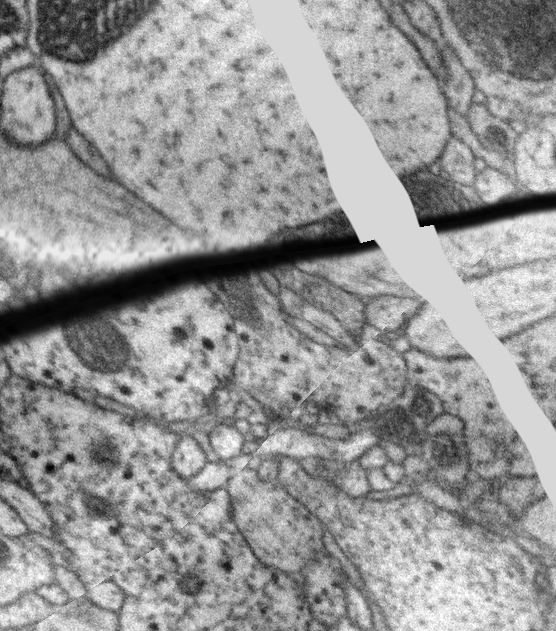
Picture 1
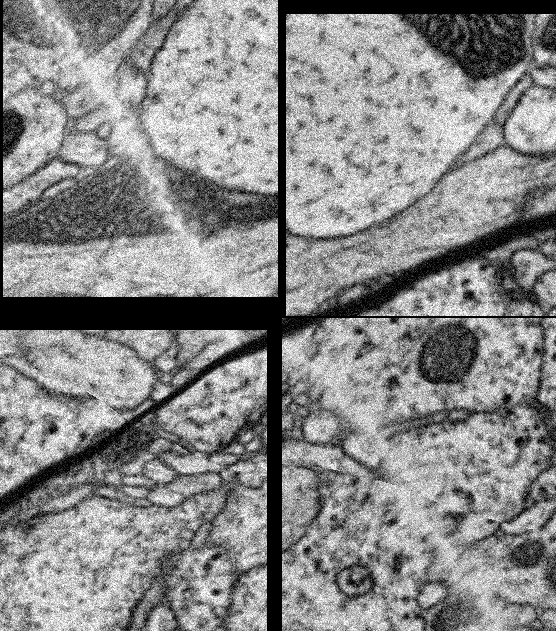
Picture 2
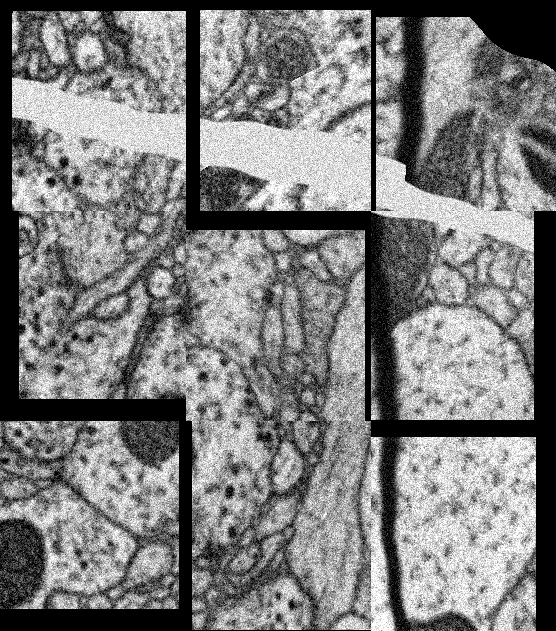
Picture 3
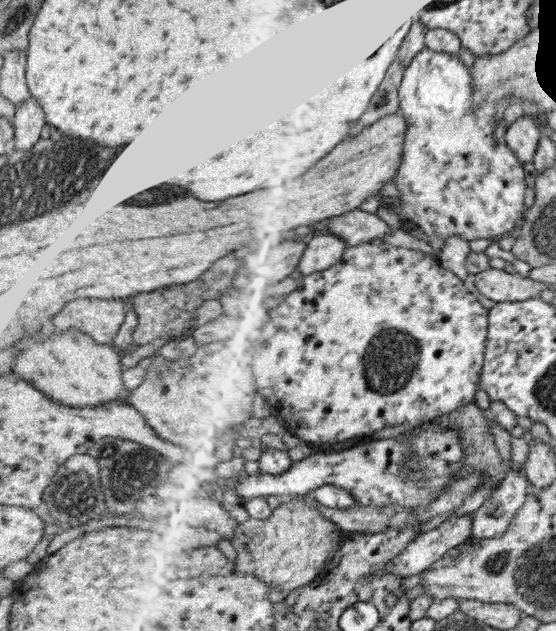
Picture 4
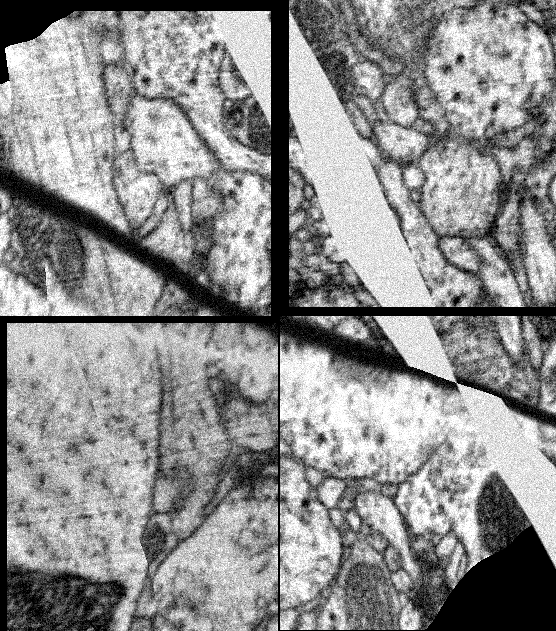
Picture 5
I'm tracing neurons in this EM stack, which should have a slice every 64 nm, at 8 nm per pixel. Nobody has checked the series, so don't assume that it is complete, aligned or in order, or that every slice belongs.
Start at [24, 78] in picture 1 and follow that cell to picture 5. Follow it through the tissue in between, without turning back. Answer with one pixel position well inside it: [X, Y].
[267, 550]

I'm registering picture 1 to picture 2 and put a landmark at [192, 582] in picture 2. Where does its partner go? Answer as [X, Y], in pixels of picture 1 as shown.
[331, 577]

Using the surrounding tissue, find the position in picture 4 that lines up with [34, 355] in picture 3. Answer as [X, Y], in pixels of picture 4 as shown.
[404, 523]

